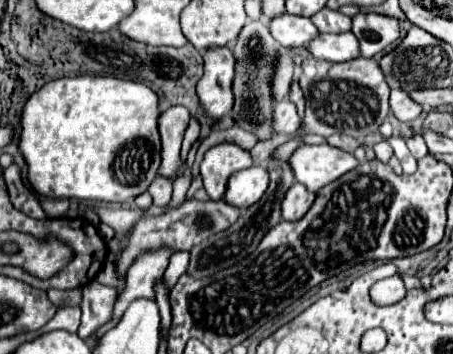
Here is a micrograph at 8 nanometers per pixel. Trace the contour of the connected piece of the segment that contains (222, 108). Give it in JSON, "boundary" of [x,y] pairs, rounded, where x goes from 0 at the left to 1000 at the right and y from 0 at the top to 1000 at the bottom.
{"boundary":[[[475,133],[448,144],[453,212],[435,234],[435,268],[448,308],[466,331],[492,331],[514,302],[514,144],[506,133]]]}

